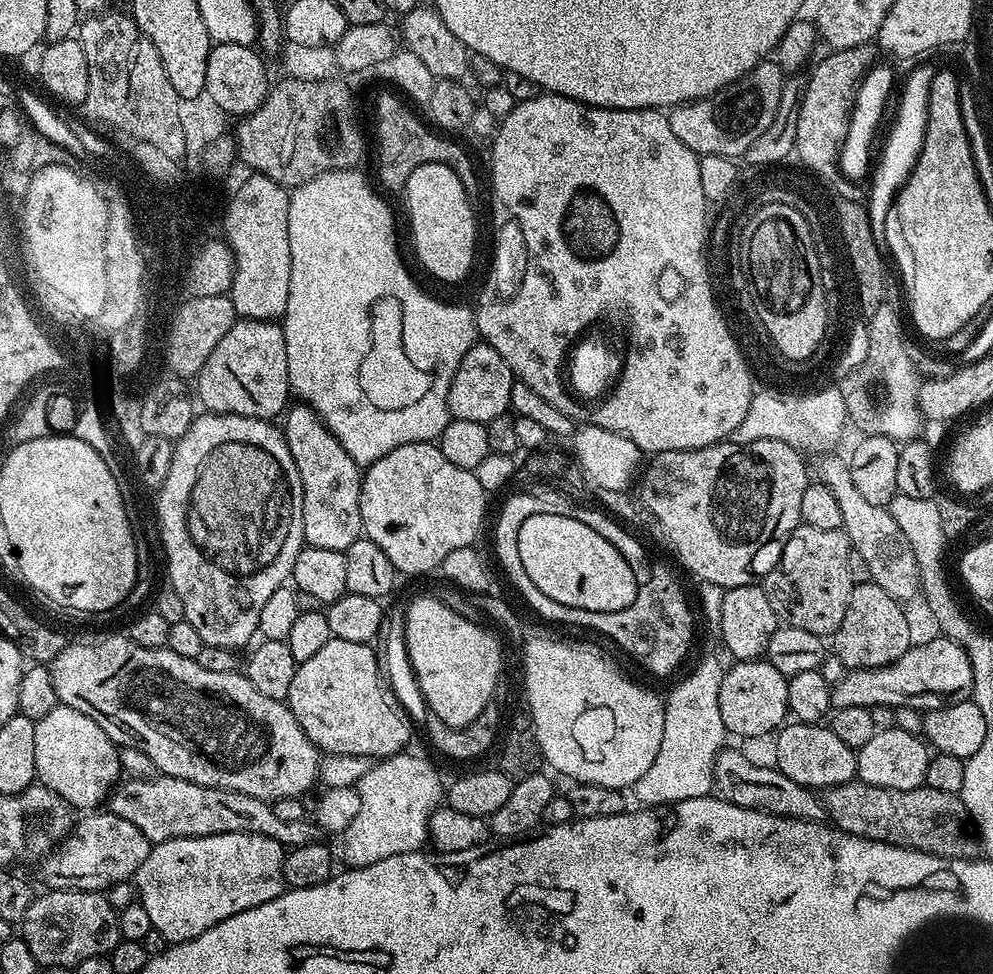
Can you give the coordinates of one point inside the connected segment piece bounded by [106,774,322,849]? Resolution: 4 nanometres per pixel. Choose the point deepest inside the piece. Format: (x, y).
(164, 807)

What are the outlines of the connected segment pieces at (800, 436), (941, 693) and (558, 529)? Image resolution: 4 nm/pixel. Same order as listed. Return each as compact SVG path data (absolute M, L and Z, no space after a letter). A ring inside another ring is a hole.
M827 391L825 395L815 395L811 396L811 399L793 399L793 398L778 398L775 394L767 394L767 395L755 395L752 397L752 401L750 402L750 410L746 410L746 418L742 418L742 422L740 425L733 430L731 439L738 444L749 444L750 442L758 442L759 440L781 440L782 442L786 442L791 448L797 450L805 450L804 448L809 448L812 452L818 452L817 454L823 453L825 450L832 450L836 443L840 440L840 435L843 432L846 432L846 426L842 422L844 407L841 407L841 399L838 395L836 395L833 391Z
M936 634L925 644L913 643L902 658L881 668L854 668L837 684L832 685L833 709L858 706L912 707L925 713L947 704L969 699L974 686L974 670L970 666L968 651L955 640Z
M534 514L527 518L522 524L524 532L518 532L518 554L524 556L526 571L532 572L532 580L537 580L540 588L546 590L547 598L562 602L562 606L580 607L591 612L617 612L630 606L638 587L634 570L620 572L620 559L624 554L616 552L614 546L608 544L606 538L602 538L597 532L581 530L581 524L573 517L562 514Z

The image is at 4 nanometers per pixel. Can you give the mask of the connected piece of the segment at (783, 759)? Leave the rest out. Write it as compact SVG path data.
M788 722L775 733L774 739L776 739L775 767L779 768L782 774L786 774L786 778L794 778L794 782L802 786L823 790L836 788L839 784L857 779L857 749L842 742L842 739L834 734L831 726L825 726L820 722L815 724Z

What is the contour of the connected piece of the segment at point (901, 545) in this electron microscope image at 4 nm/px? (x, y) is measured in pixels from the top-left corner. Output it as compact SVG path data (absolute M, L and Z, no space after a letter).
M826 454L820 458L822 460L818 466L819 479L830 486L831 493L841 507L842 528L851 540L853 551L865 559L866 566L870 569L871 583L880 586L901 602L907 602L915 595L917 597L922 590L922 581L915 554L906 536L885 505L868 502L859 493L858 486L854 485L854 480L850 476L847 461L832 455L836 454Z

